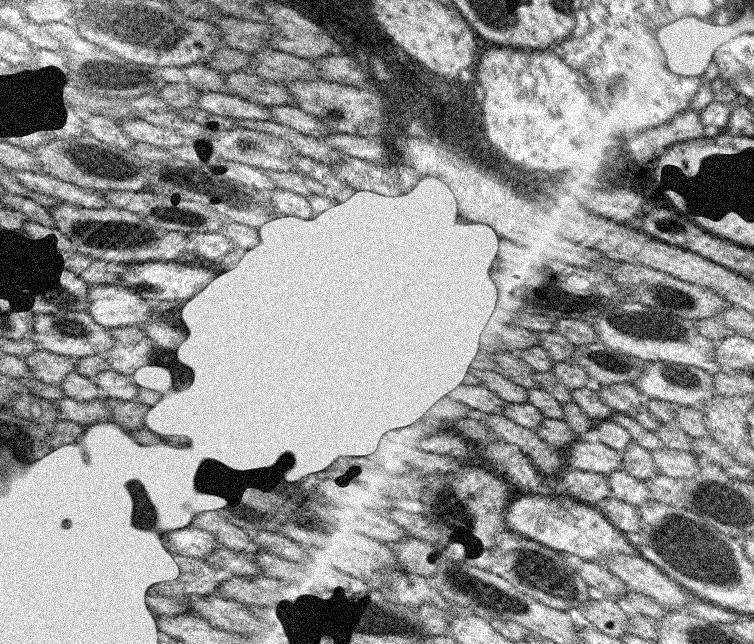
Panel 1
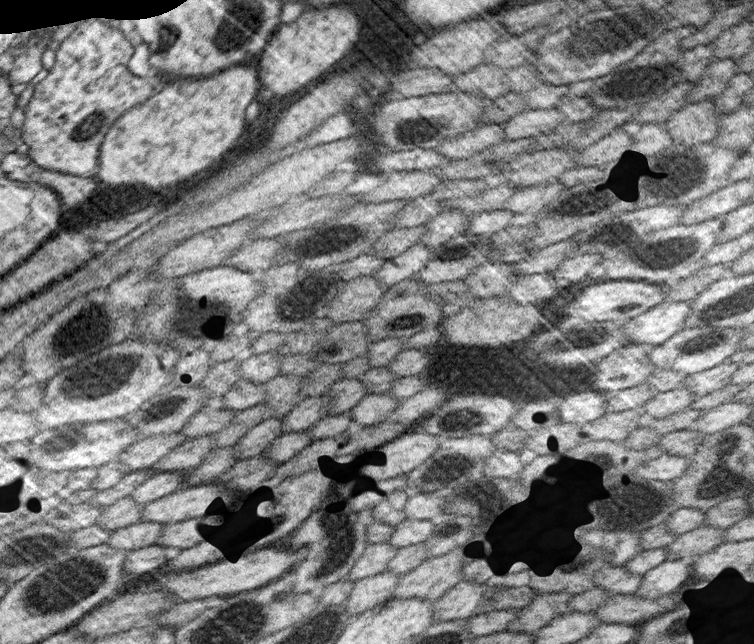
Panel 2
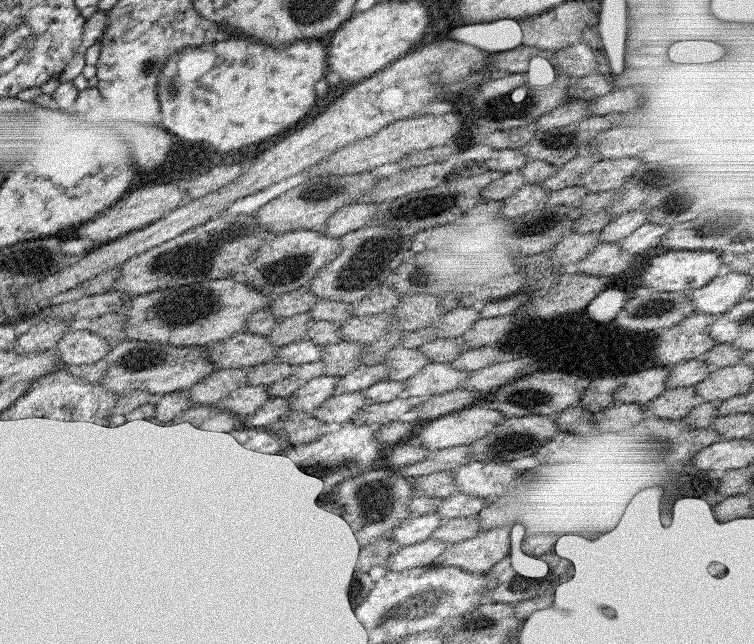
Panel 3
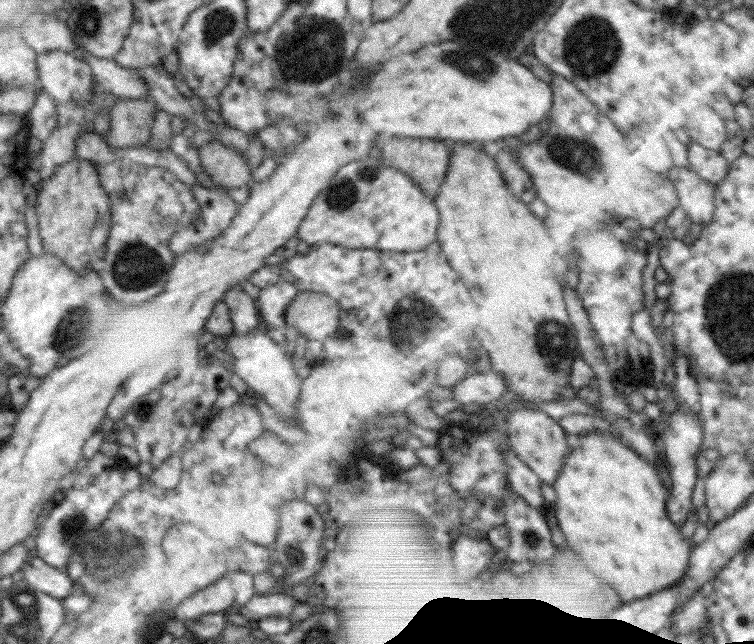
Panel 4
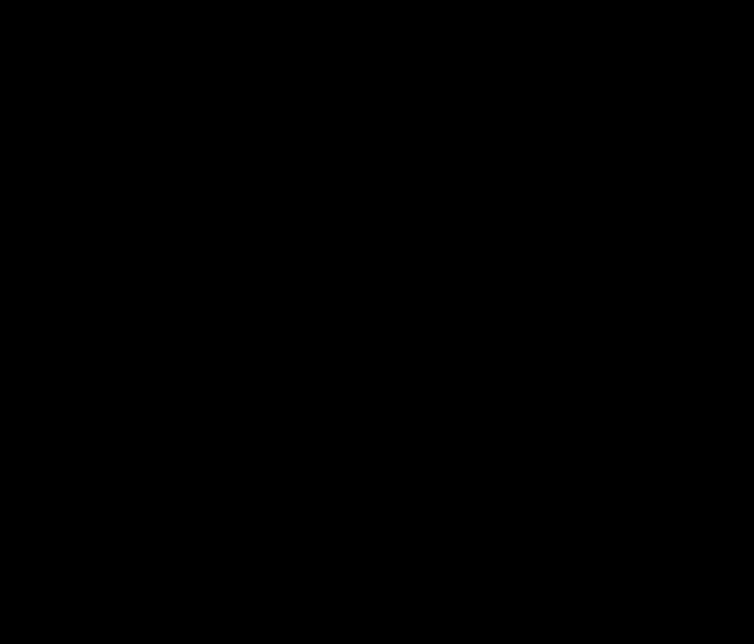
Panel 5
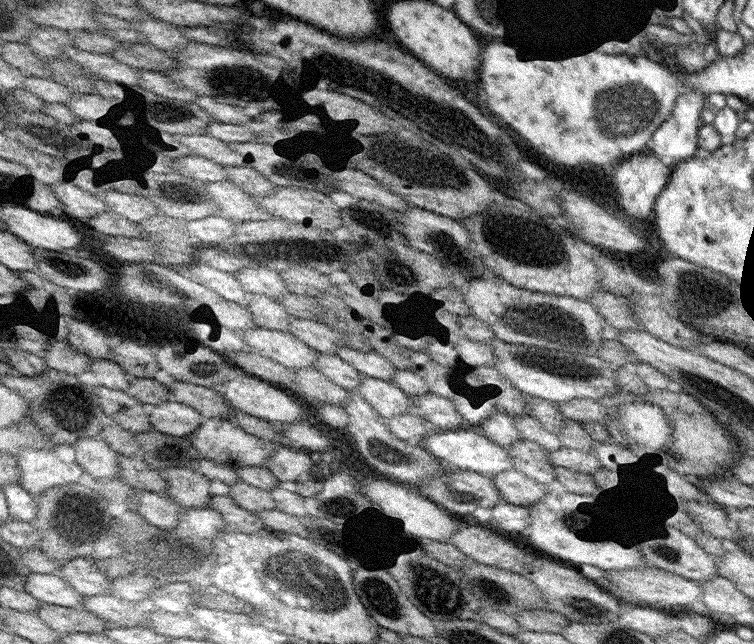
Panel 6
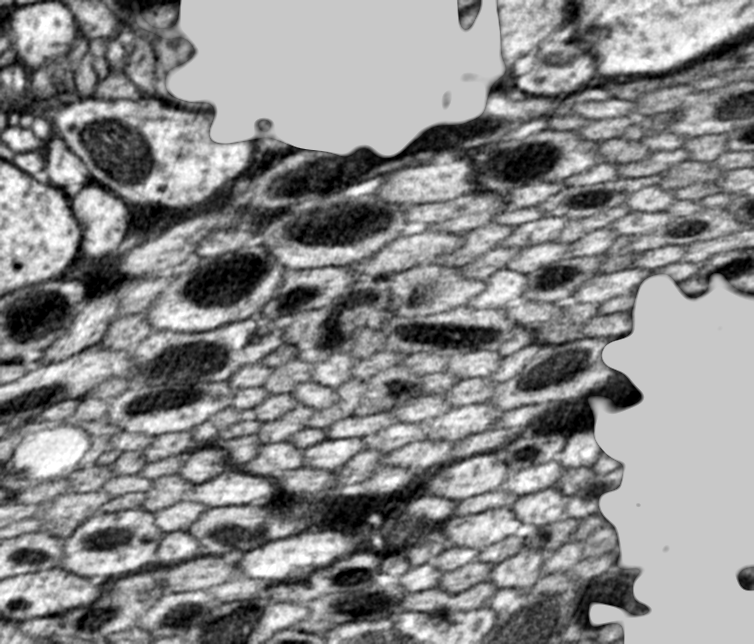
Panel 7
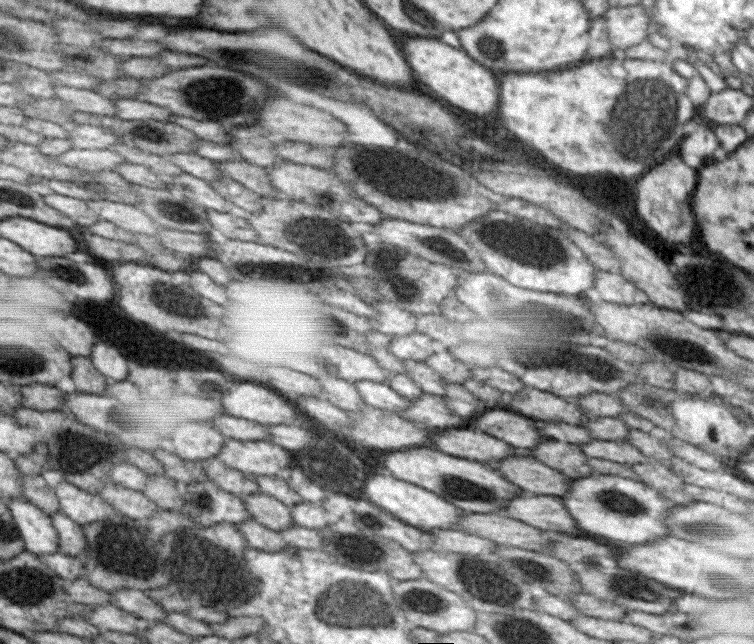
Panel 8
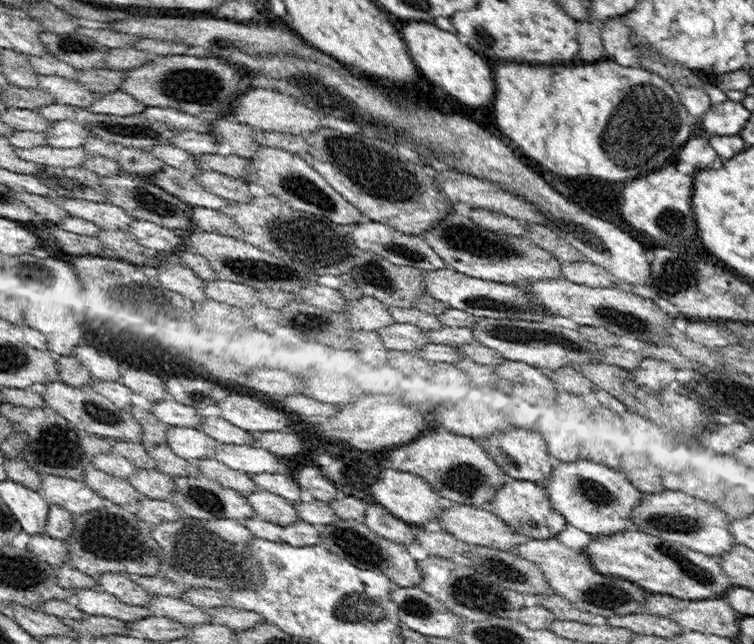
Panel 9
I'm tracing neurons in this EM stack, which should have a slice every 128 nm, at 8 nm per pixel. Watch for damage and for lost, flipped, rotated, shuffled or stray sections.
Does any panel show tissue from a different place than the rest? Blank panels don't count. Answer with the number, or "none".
4

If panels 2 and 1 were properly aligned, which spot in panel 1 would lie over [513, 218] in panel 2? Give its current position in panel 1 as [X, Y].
[253, 193]

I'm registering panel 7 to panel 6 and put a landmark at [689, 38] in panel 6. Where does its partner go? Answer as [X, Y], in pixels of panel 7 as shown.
[60, 64]

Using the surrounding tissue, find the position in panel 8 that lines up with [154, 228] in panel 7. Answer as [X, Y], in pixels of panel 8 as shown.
[609, 194]

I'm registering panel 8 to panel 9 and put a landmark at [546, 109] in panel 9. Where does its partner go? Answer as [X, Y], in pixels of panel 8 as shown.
[560, 115]

